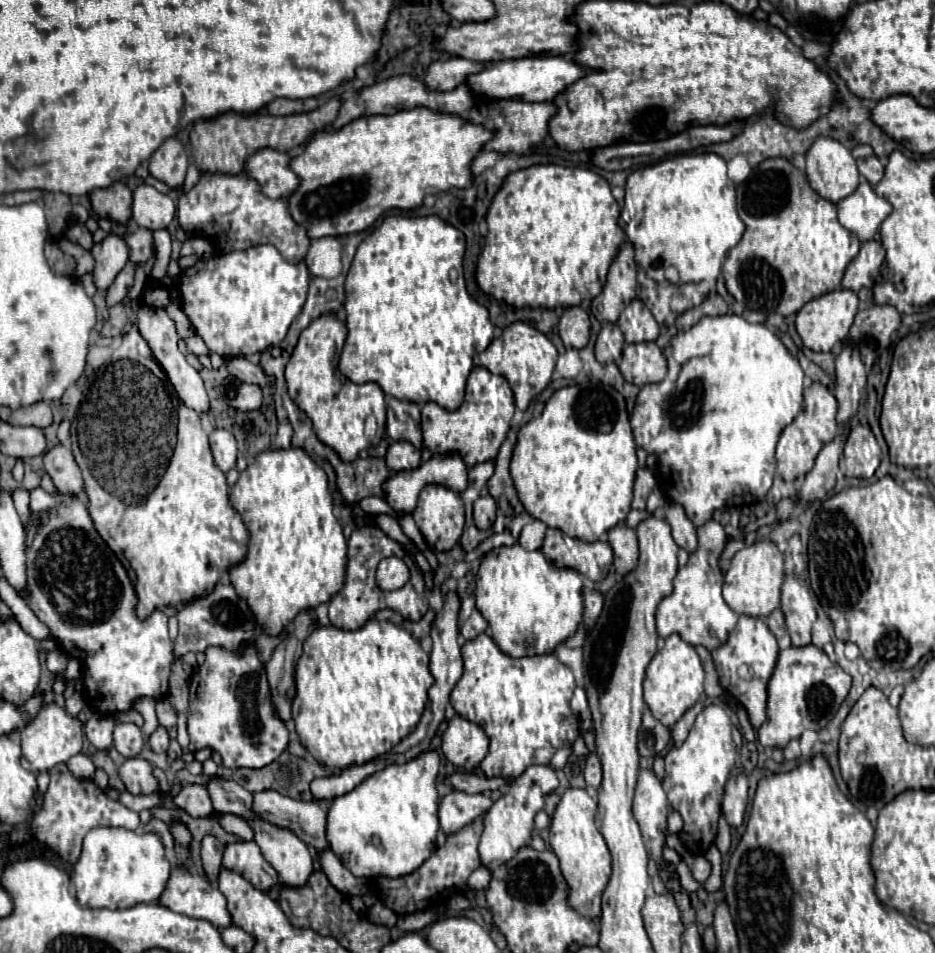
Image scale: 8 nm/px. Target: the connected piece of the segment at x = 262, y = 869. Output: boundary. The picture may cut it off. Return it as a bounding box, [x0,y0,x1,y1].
[223,842,279,892]

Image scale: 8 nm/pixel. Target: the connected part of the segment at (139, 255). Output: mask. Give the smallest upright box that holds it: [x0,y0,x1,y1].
[127,230,153,264]

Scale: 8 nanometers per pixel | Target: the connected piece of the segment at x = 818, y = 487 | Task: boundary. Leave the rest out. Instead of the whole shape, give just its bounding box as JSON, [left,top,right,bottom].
[797,424,851,502]

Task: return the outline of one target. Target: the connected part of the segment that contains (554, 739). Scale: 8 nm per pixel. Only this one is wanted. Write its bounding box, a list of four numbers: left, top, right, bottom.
[451,634,581,778]

